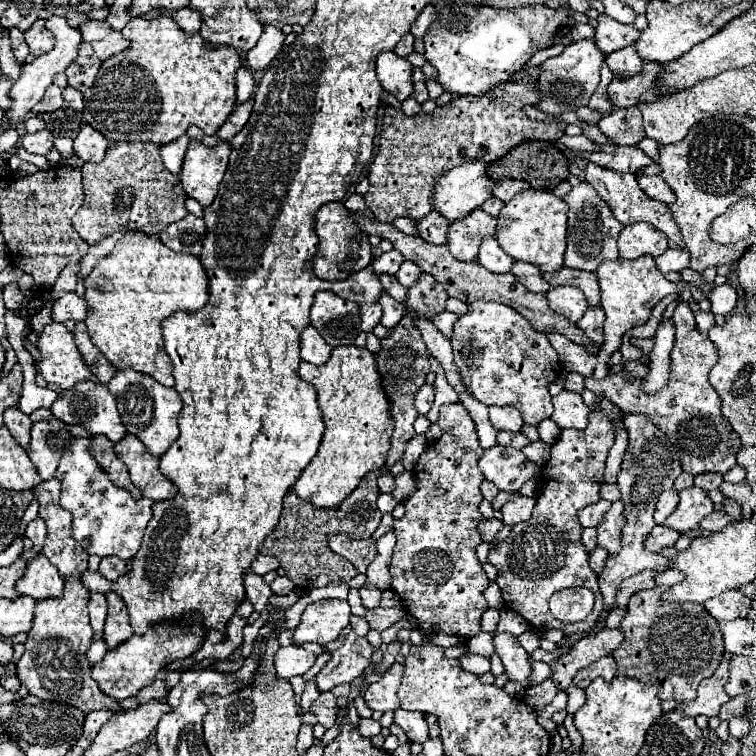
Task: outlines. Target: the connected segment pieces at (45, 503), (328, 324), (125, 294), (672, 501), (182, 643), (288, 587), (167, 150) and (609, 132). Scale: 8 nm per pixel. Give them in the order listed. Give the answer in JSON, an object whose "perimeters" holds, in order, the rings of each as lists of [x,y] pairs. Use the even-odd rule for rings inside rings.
{"perimeters":[[[[49,479],[49,481],[43,481],[41,487],[35,487],[35,497],[39,501],[39,517],[45,519],[47,523],[47,541],[45,541],[45,547],[43,547],[43,555],[59,569],[59,575],[63,579],[69,579],[69,577],[81,577],[85,567],[87,567],[87,551],[71,537],[71,515],[69,511],[61,509],[59,505],[59,487],[61,483],[57,479]]],[[[319,291],[311,307],[311,325],[331,347],[353,345],[359,335],[359,305],[331,291]]],[[[129,231],[115,245],[109,257],[101,259],[93,271],[85,277],[85,299],[89,303],[89,315],[85,319],[91,341],[101,349],[115,369],[135,369],[157,379],[165,387],[173,387],[171,361],[163,349],[163,329],[161,321],[171,317],[175,311],[199,311],[207,303],[209,295],[209,277],[203,269],[199,257],[177,253],[165,247],[157,237],[145,235],[141,231]]],[[[669,489],[669,491],[663,491],[657,499],[657,507],[655,507],[655,521],[657,523],[663,523],[667,519],[667,515],[671,515],[679,505],[679,495],[675,489]]],[[[193,619],[193,631],[173,631],[173,627],[153,627],[145,635],[131,635],[127,641],[107,651],[107,655],[91,667],[91,677],[99,683],[99,689],[115,699],[127,699],[137,695],[137,691],[155,681],[155,675],[169,663],[177,659],[185,659],[195,653],[195,647],[203,643],[205,631],[197,627],[197,619]]],[[[281,575],[281,577],[277,577],[277,579],[271,583],[271,589],[273,589],[273,593],[275,593],[275,595],[285,595],[285,593],[293,591],[293,589],[295,589],[295,585],[293,585],[293,581],[291,581],[289,577]]],[[[183,135],[181,139],[175,139],[173,143],[167,143],[161,147],[161,159],[163,159],[163,165],[173,173],[173,175],[179,175],[181,173],[181,165],[183,165],[183,155],[187,151],[187,143],[189,143],[189,137]]],[[[637,107],[617,109],[611,115],[603,117],[597,125],[617,145],[637,145],[639,139],[645,137],[641,111]]]]}

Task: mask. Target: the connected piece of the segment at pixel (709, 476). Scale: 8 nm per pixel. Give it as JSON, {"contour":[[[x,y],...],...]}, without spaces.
{"contour":[[[701,473],[695,477],[695,485],[703,487],[705,491],[717,489],[723,483],[723,475],[721,473]]]}

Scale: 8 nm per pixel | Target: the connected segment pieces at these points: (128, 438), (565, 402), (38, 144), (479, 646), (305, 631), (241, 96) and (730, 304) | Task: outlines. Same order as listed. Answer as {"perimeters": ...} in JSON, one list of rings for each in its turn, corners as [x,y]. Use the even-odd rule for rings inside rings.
{"perimeters":[[[[125,435],[121,441],[117,441],[115,451],[129,467],[131,481],[143,497],[165,501],[177,495],[177,487],[159,471],[159,459],[151,455],[135,435]]],[[[561,391],[559,395],[553,397],[553,415],[551,419],[561,427],[573,427],[573,429],[585,429],[587,427],[587,415],[589,407],[583,403],[581,395],[573,391]]],[[[47,129],[37,131],[37,133],[27,133],[27,135],[23,135],[21,145],[25,147],[27,153],[47,155],[53,149],[53,135]]],[[[479,633],[479,635],[475,635],[473,639],[467,641],[467,649],[469,649],[471,653],[479,653],[479,655],[491,659],[491,655],[495,653],[491,633]]],[[[327,599],[307,605],[299,625],[293,629],[293,645],[319,643],[325,647],[349,625],[349,603]]],[[[241,67],[237,71],[237,101],[243,103],[245,99],[249,99],[255,91],[255,79],[253,79],[253,73],[251,69],[247,67]]],[[[721,285],[711,291],[711,313],[713,315],[729,315],[733,313],[737,303],[737,291],[731,285]]]]}

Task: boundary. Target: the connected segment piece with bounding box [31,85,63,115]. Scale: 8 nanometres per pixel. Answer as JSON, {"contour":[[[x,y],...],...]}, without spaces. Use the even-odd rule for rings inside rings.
{"contour":[[[51,85],[51,87],[45,91],[43,99],[31,109],[31,113],[33,113],[33,115],[51,113],[51,111],[55,111],[55,109],[59,109],[59,107],[63,107],[63,95],[61,95],[61,89],[55,87],[55,85]]]}

